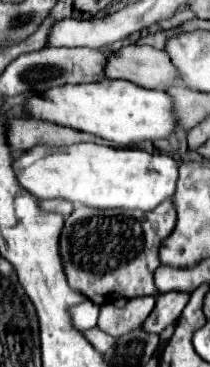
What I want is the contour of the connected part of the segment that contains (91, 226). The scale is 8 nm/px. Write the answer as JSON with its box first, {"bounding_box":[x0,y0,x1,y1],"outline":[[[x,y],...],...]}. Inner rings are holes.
{"bounding_box":[59,202,175,304],"outline":[[[161,202],[155,210],[97,210],[77,206],[63,224],[59,254],[67,282],[95,304],[117,298],[157,296],[153,272],[161,266],[159,244],[175,228],[173,202]]]}

